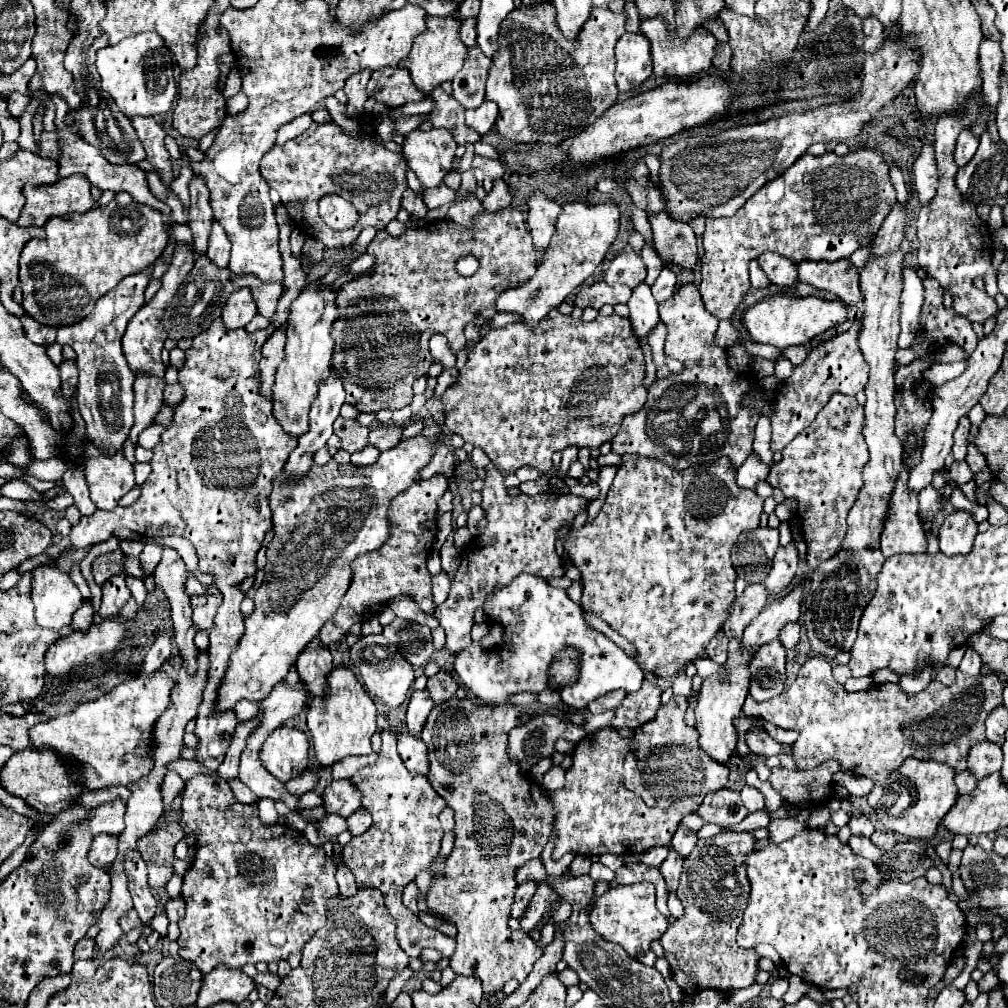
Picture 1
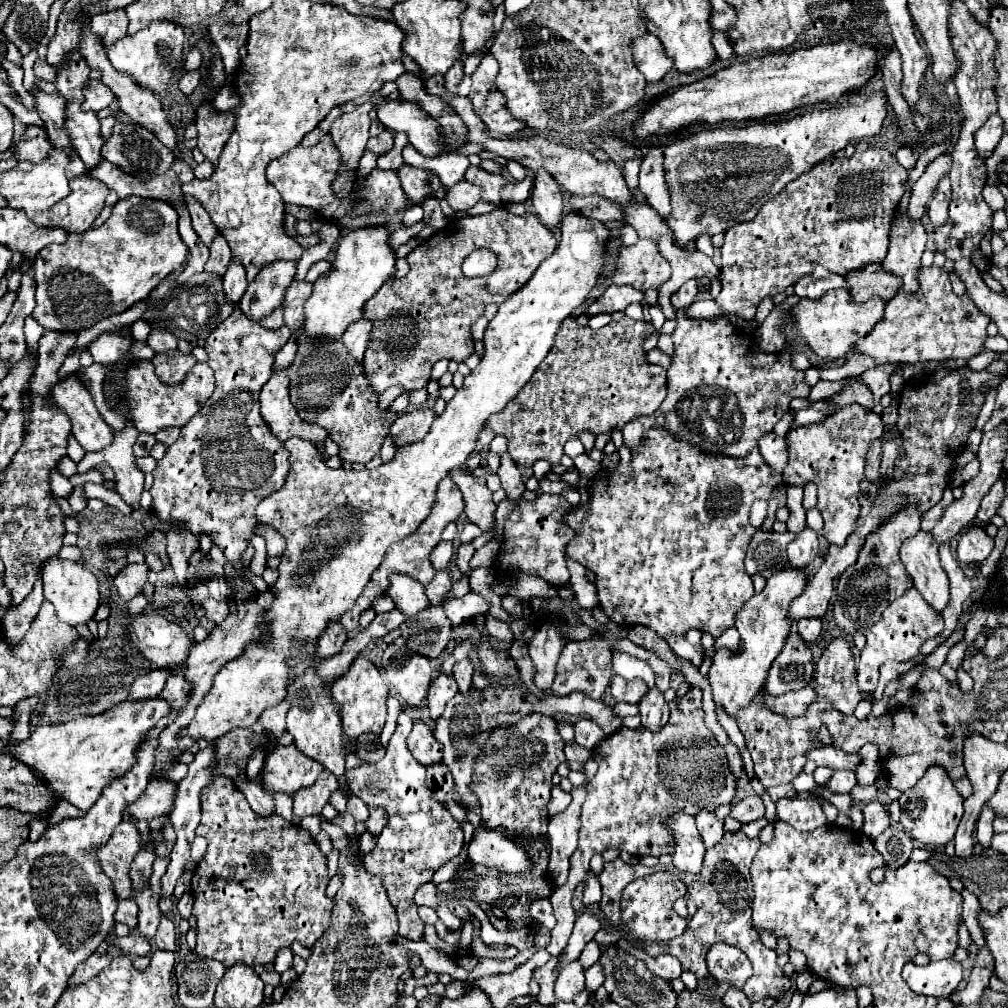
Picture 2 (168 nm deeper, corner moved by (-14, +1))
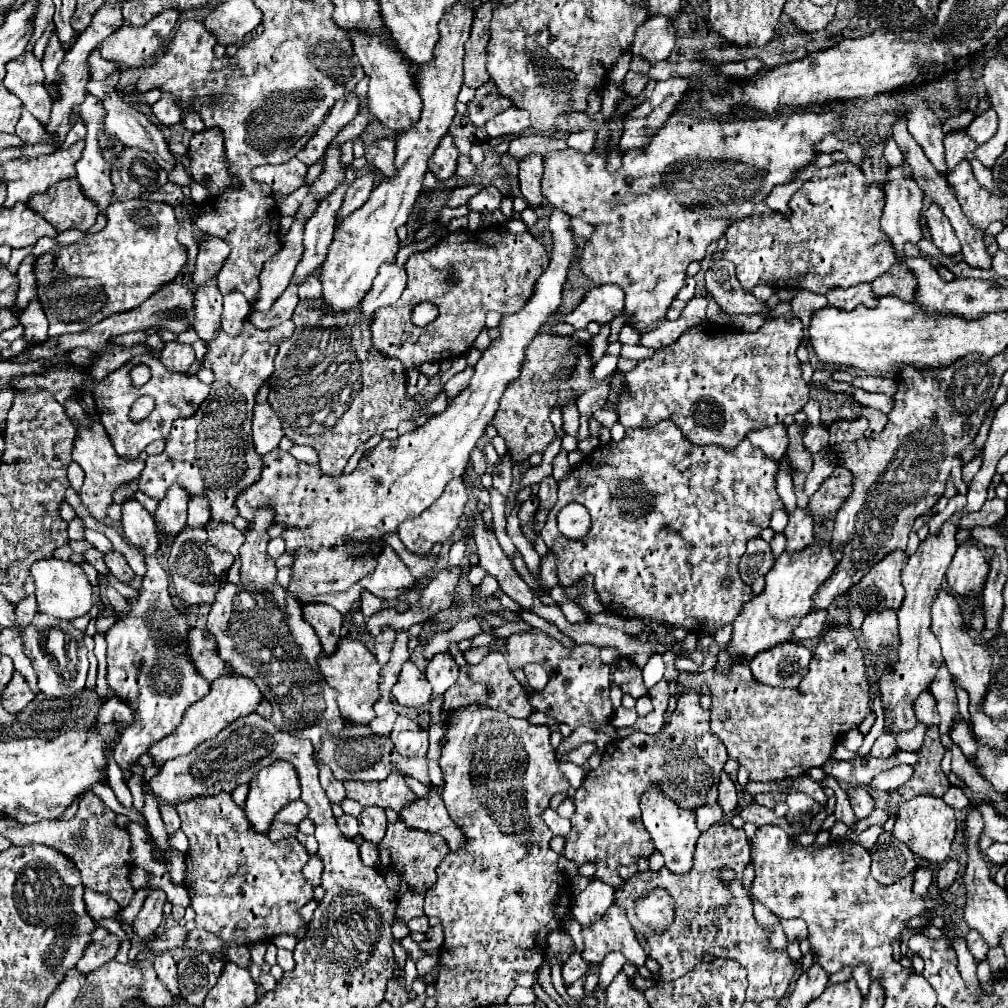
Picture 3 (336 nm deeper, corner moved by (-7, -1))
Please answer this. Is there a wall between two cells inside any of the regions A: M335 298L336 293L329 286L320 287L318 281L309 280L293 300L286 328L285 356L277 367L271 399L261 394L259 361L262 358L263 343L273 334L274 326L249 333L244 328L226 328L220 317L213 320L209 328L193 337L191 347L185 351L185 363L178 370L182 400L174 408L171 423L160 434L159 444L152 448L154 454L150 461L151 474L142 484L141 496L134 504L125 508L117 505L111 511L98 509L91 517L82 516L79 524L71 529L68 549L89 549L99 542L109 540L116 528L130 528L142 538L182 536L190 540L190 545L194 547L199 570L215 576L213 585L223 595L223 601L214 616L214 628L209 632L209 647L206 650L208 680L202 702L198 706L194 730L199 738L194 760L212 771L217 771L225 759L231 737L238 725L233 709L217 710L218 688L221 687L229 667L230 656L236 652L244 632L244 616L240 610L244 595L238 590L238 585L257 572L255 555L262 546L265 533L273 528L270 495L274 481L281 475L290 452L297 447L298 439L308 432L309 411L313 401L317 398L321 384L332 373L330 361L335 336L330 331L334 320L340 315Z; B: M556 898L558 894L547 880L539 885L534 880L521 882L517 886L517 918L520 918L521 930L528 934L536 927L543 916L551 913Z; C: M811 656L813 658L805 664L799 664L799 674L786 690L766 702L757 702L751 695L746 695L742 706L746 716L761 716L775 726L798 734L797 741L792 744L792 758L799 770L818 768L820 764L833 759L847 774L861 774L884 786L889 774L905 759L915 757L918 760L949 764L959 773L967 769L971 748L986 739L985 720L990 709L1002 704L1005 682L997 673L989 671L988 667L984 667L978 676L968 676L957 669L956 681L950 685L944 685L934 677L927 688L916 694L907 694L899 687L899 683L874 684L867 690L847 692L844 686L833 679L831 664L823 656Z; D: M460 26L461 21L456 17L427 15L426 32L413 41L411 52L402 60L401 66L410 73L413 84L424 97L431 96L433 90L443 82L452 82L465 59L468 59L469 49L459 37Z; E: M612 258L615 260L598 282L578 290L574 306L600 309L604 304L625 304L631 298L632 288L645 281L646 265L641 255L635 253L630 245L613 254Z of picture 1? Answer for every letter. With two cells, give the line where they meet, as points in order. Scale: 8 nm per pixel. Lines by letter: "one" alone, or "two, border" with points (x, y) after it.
A: two, border (271, 399), (273, 418), (289, 436), (297, 439)
B: two, border (538, 885), (529, 901), (525, 914), (520, 918)
C: one
D: one
E: two, border (601, 277), (610, 285), (626, 284), (631, 288)

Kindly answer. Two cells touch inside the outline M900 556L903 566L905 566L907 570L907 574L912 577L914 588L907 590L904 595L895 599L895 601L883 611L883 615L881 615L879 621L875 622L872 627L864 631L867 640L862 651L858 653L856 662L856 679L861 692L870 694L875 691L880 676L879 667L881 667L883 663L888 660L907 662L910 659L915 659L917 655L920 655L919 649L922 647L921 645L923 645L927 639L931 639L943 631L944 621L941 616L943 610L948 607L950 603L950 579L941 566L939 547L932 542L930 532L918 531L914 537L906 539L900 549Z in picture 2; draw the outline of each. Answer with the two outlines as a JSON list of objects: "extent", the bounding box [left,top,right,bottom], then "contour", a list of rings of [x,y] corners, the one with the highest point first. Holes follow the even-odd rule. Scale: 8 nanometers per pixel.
[{"extent":[900,531,950,617],"contour":[[[918,531],[906,539],[900,556],[914,589],[941,617],[950,603],[950,579],[941,566],[939,547],[932,542],[930,532]]]},{"extent":[856,588,943,693],"contour":[[[911,588],[895,599],[870,628],[864,631],[866,643],[862,651],[857,655],[856,671],[859,690],[865,693],[873,693],[879,681],[879,667],[888,660],[907,662],[920,655],[919,649],[927,639],[939,635],[943,631],[943,618],[924,602],[921,594]]]}]

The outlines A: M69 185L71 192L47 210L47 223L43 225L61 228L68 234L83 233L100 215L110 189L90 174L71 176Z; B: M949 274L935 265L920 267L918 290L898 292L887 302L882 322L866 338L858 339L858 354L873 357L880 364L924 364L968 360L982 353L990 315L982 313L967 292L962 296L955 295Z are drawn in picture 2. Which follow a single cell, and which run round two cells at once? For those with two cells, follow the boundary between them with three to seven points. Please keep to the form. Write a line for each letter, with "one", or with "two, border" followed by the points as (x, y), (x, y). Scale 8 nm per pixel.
A: one
B: one

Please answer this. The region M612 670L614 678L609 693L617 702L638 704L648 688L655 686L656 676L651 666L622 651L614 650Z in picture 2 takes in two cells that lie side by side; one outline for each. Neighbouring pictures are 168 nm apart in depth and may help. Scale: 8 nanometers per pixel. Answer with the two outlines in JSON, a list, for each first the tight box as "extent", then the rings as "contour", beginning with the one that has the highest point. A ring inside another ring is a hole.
[{"extent":[612,650,656,688],"contour":[[[614,650],[612,670],[614,675],[619,675],[625,679],[642,679],[648,688],[655,686],[656,676],[651,670],[651,666],[622,651]]]},{"extent":[610,675,648,704],"contour":[[[614,675],[612,685],[610,685],[610,696],[617,702],[627,702],[638,704],[647,693],[648,686],[642,679],[625,679],[619,675]]]}]

